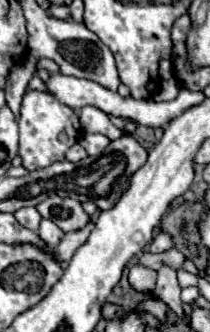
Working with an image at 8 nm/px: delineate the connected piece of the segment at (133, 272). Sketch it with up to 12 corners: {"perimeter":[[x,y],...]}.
{"perimeter":[[136,264],[128,272],[128,284],[140,294],[152,294],[156,272]]}

